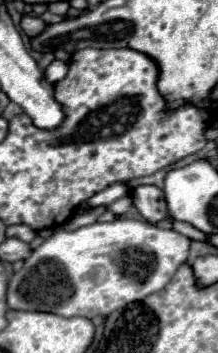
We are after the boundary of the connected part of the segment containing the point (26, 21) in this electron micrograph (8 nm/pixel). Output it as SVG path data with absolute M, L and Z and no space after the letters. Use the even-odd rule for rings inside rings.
M23 16L21 18L21 28L27 36L37 36L45 28L45 22L37 16Z

